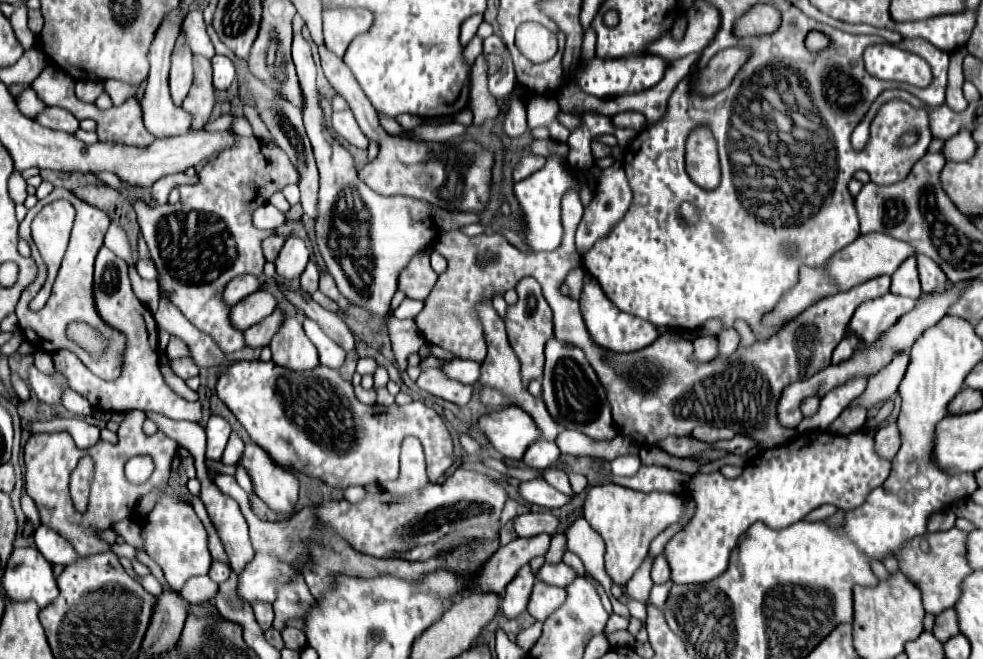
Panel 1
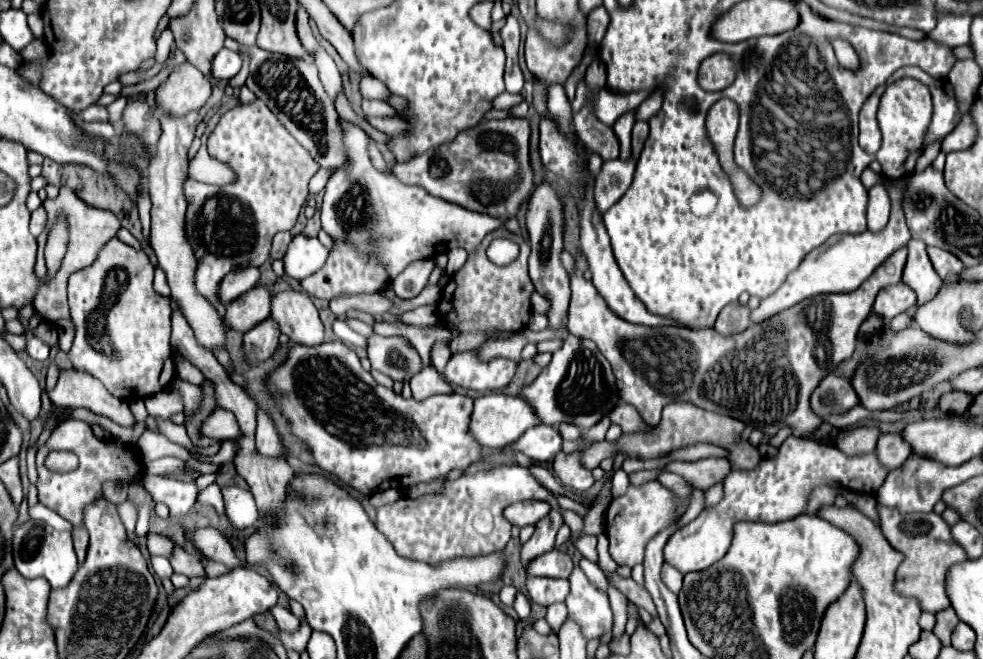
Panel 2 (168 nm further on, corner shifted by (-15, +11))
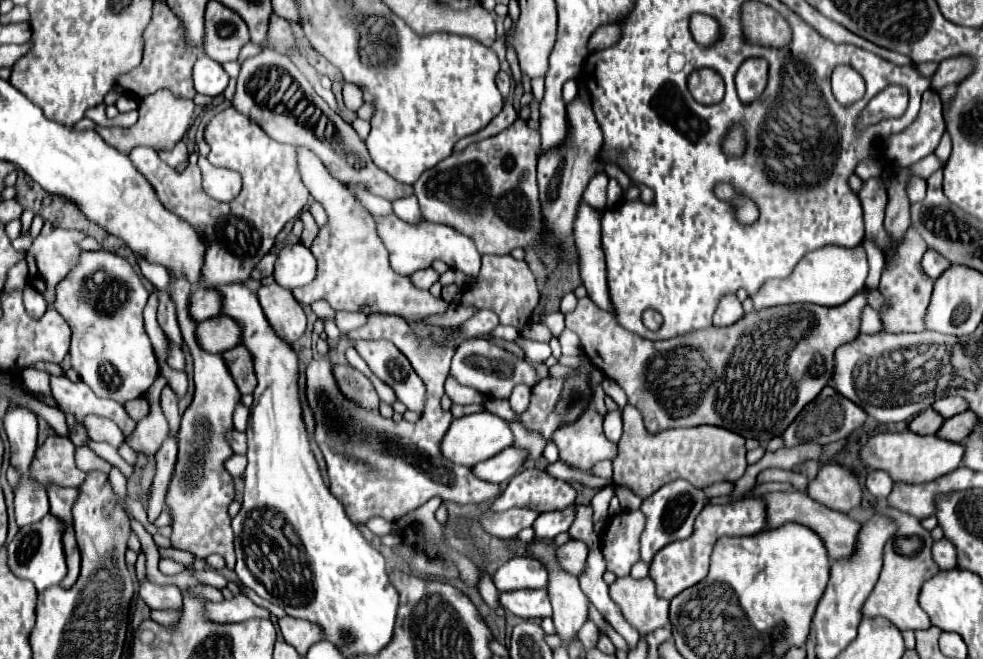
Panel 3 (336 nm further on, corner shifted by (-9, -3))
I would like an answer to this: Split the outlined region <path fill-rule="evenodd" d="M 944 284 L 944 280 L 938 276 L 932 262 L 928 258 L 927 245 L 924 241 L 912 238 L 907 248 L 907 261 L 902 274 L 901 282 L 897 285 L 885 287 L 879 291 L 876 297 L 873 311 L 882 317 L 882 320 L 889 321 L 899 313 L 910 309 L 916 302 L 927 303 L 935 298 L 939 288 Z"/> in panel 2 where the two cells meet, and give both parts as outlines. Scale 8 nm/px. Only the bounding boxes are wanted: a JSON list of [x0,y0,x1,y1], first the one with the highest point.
[[901,238,944,303],[873,282,916,322]]

